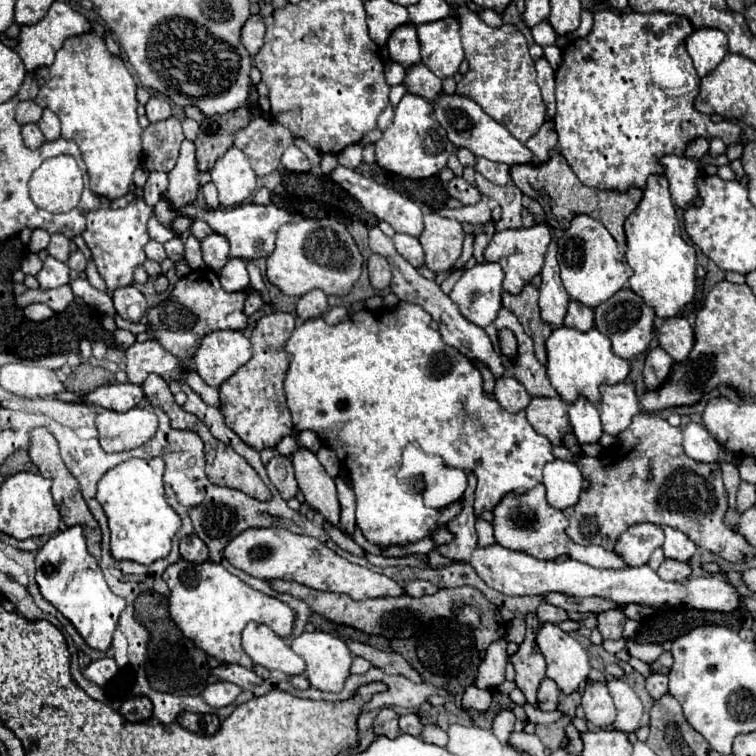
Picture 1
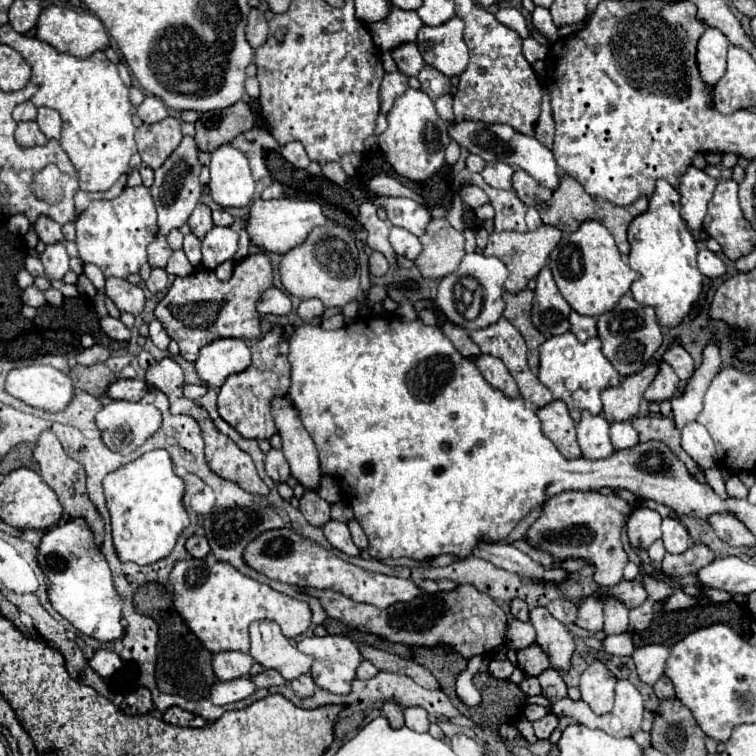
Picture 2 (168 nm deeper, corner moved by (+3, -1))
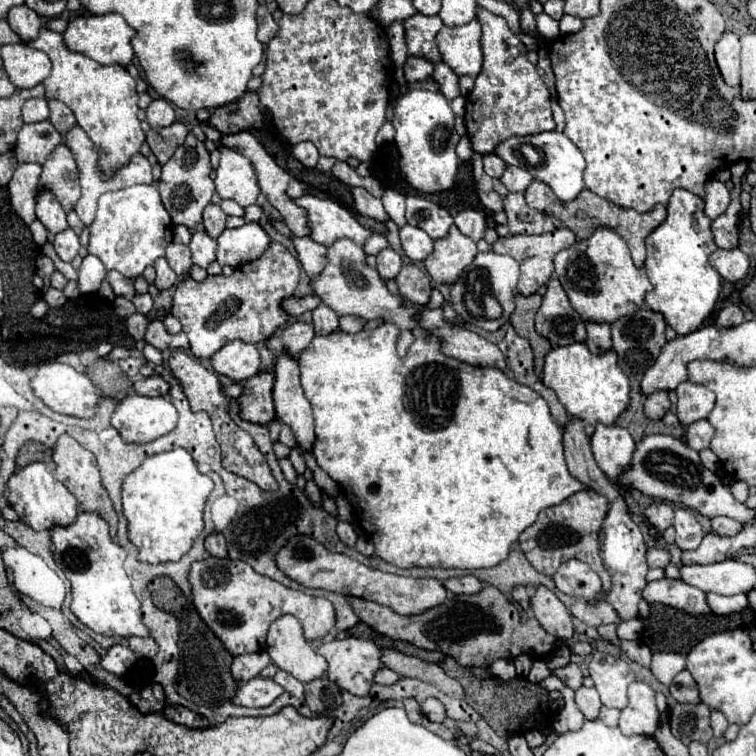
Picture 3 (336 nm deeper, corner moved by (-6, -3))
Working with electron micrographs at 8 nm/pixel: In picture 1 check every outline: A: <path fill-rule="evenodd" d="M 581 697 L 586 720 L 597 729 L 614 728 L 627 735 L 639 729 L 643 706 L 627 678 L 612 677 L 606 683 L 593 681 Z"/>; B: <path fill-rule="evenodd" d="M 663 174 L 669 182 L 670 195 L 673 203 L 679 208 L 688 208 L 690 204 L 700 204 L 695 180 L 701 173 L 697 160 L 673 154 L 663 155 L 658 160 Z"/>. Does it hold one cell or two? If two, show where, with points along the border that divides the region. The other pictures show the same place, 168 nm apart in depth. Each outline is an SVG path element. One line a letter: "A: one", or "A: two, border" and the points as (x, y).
A: two, border (606, 683), (607, 691), (615, 709), (612, 727)
B: one

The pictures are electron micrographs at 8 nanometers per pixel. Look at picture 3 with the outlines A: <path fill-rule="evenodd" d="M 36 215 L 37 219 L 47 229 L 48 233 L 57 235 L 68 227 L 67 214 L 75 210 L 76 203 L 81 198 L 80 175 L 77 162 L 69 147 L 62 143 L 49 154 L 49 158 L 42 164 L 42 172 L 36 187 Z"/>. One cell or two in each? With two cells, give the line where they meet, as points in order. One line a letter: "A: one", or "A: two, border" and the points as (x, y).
A: two, border (37, 195), (42, 190), (48, 190), (66, 212)

